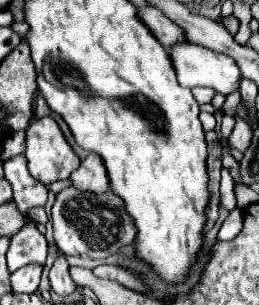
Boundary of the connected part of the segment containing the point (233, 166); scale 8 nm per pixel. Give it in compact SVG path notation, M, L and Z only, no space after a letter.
M224 148L222 149L222 166L229 169L235 185L241 184L239 163Z

